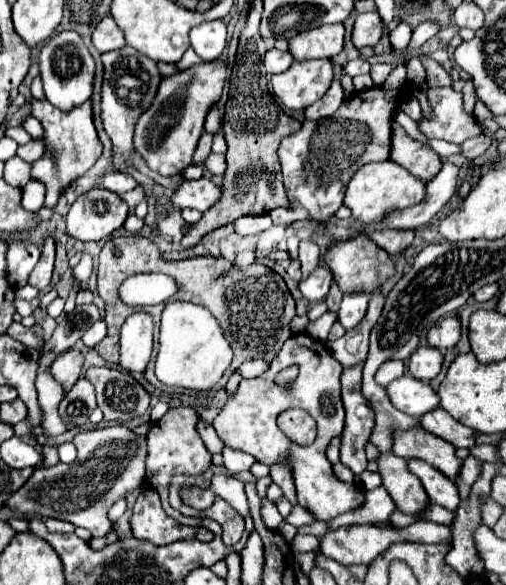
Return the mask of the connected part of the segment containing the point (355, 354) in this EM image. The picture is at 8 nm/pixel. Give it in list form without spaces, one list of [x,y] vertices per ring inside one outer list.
[[[380,290],[372,292],[370,308],[368,308],[364,320],[360,322],[360,328],[354,328],[352,332],[344,334],[342,338],[338,338],[334,342],[326,342],[326,348],[332,354],[332,358],[338,360],[344,368],[356,366],[356,364],[366,360],[366,356],[368,356],[368,336],[370,336],[370,330],[376,326],[376,320],[380,318],[382,306],[384,306],[382,292]]]

